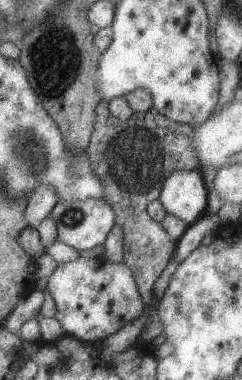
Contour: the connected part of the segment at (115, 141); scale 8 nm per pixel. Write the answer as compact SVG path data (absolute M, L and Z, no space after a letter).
M101 99L95 107L95 122L85 149L93 174L105 188L103 199L113 209L114 220L123 232L122 262L133 272L144 310L150 310L151 319L155 319L158 305L153 308L153 284L174 256L176 241L160 223L149 218L146 206L158 198L162 184L171 172L199 168L199 160L191 146L191 130L193 128L187 124L161 116L153 106L144 113L133 112L127 120L117 120L110 115L108 102Z

